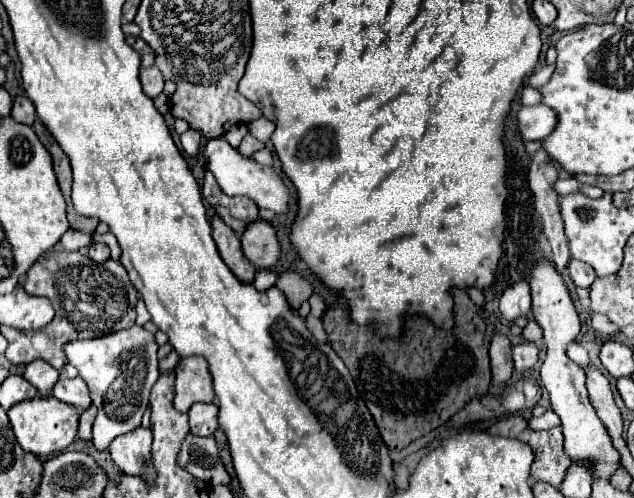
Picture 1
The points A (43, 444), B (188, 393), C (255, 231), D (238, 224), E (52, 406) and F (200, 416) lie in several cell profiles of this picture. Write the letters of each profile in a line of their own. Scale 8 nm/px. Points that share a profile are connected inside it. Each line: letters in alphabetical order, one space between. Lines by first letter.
A E
B
C
D
F

